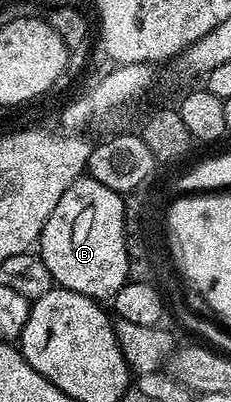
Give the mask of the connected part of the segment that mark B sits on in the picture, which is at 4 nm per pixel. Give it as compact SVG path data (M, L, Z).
M88 175L78 176L77 181L71 182L64 186L63 199L59 199L59 203L55 207L55 211L51 211L51 215L45 218L45 226L39 238L39 256L42 263L46 267L48 276L62 289L72 289L79 295L87 295L94 299L112 299L117 292L124 287L125 282L129 278L129 253L127 242L127 228L125 219L126 198L120 197L118 190L114 186L106 183L104 180L90 177Z

